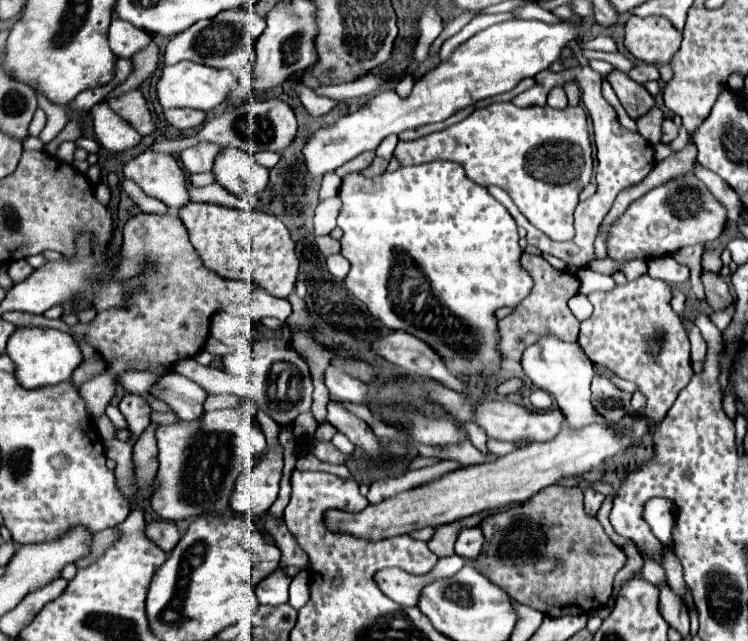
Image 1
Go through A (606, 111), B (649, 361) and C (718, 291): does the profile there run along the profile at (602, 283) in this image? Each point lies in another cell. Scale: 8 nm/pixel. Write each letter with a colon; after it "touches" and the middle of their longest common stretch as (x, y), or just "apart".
A: touches (582, 268)
B: touches (602, 290)
C: apart

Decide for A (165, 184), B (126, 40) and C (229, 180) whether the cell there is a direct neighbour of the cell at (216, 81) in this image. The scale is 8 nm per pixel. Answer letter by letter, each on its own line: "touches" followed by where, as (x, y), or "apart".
A: apart
B: apart
C: apart

